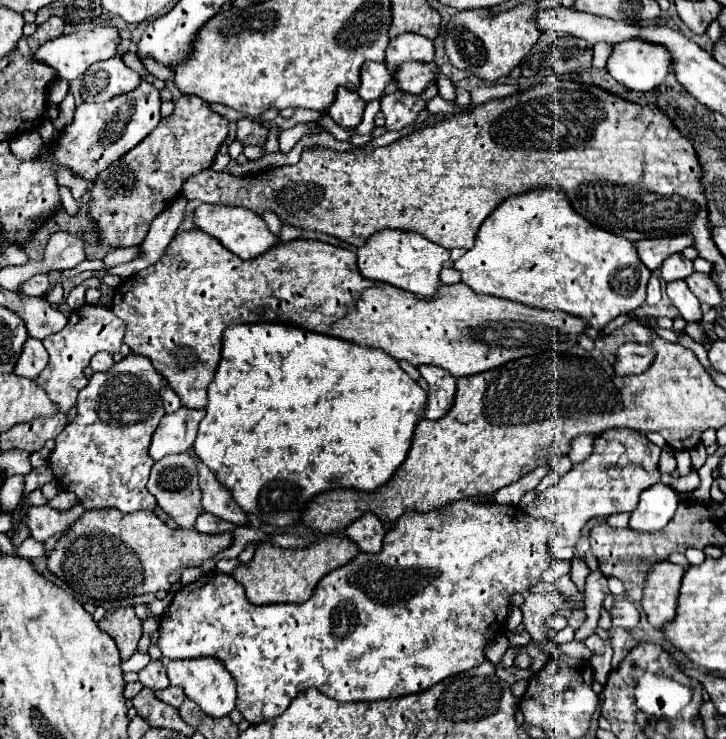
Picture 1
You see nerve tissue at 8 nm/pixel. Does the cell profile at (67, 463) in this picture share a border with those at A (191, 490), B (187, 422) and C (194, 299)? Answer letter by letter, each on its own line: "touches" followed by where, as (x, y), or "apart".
A: touches (153, 494)
B: touches (151, 439)
C: touches (152, 365)

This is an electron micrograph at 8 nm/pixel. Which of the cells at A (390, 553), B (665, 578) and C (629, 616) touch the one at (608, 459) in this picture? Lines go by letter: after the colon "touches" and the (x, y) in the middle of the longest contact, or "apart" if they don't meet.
A: touches (538, 517)
B: apart
C: apart

